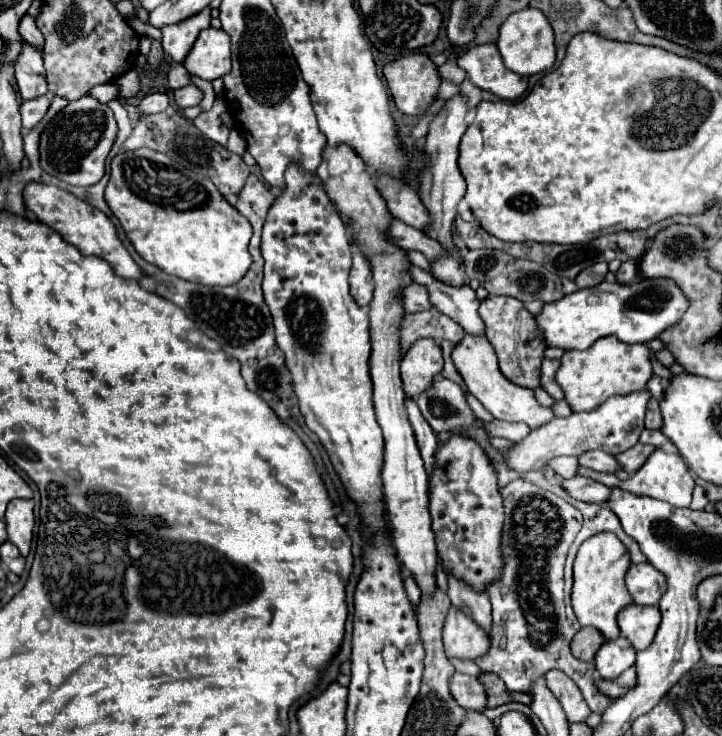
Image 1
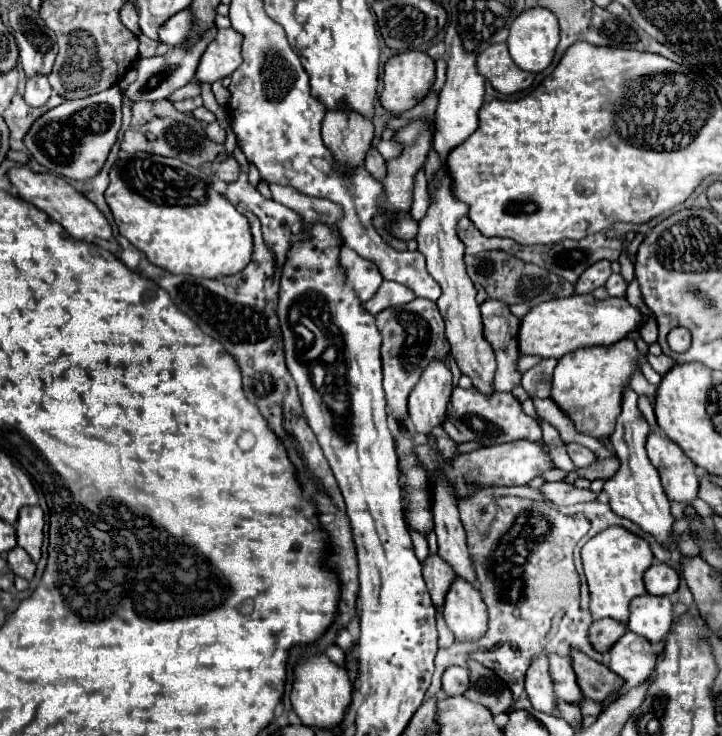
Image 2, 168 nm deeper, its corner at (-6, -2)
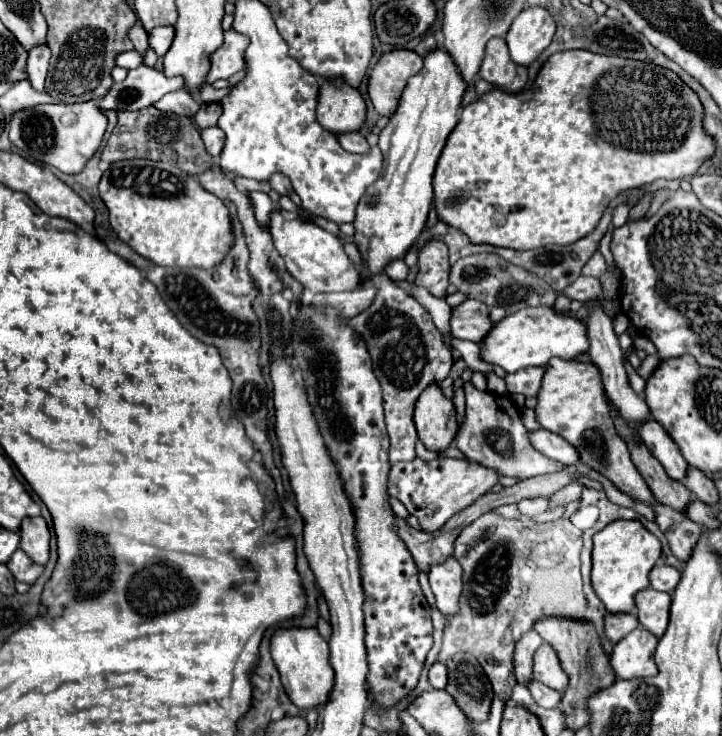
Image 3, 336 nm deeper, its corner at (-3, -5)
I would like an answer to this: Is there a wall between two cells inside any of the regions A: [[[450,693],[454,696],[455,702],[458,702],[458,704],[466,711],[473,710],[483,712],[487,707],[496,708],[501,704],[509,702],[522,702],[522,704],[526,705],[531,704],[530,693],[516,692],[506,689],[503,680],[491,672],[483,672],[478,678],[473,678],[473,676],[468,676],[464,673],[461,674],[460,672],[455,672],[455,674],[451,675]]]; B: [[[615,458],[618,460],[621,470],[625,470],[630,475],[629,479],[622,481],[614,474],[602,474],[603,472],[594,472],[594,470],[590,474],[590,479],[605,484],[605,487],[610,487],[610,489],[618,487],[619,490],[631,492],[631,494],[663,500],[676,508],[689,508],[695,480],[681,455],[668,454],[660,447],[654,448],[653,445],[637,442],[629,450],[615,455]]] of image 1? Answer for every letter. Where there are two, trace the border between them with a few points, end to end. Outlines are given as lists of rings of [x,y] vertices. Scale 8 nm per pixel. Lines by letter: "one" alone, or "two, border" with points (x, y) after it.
A: two, border (477, 678), (485, 690), (487, 706)
B: two, border (655, 448), (642, 465), (630, 476)

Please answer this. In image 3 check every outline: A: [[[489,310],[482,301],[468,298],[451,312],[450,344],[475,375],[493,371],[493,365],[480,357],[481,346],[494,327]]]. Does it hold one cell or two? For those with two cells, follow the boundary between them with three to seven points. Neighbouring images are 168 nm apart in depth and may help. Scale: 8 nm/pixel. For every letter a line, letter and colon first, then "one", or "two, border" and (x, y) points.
A: two, border (451, 333), (457, 338), (471, 340), (480, 346)

